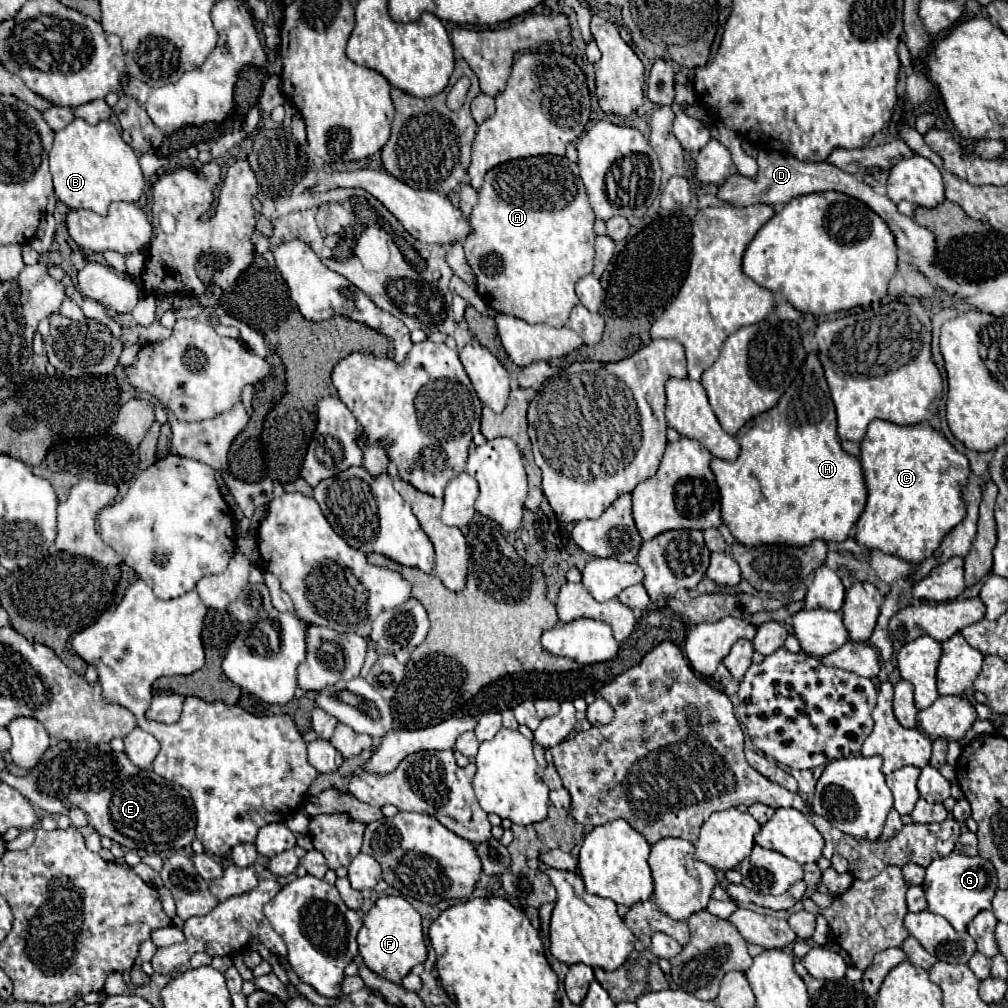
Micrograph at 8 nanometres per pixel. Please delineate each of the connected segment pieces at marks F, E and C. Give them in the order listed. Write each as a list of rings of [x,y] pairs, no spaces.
[[[391,895],[379,897],[363,919],[363,927],[359,929],[357,943],[365,965],[379,977],[389,979],[393,983],[401,983],[401,979],[415,965],[425,963],[427,959],[421,917],[403,897],[391,897]]]
[[[85,741],[53,743],[45,751],[41,761],[27,775],[17,777],[11,773],[1,773],[1,781],[9,783],[13,789],[25,795],[33,805],[39,805],[51,815],[67,813],[67,805],[83,809],[89,819],[89,825],[97,833],[113,839],[115,843],[127,849],[137,849],[137,851],[147,851],[147,853],[161,853],[167,849],[175,851],[175,849],[183,849],[191,845],[191,841],[195,839],[195,807],[193,807],[193,799],[189,791],[179,787],[177,783],[163,781],[155,773],[135,767],[127,759],[125,753],[113,751],[107,743],[101,743],[101,745],[89,745]]]
[[[875,419],[861,441],[859,459],[865,473],[867,505],[855,523],[857,543],[919,565],[965,517],[961,493],[971,473],[967,457],[933,427],[901,427]]]

